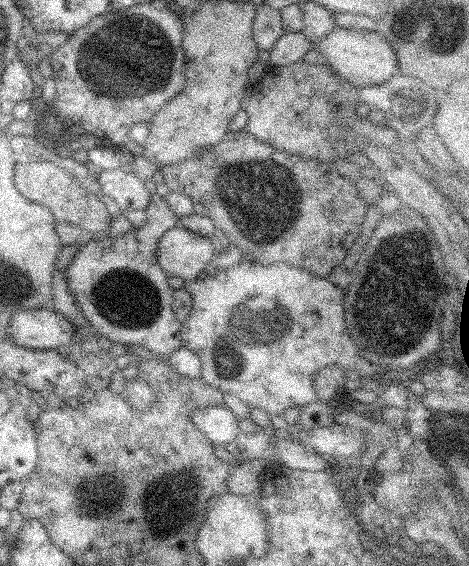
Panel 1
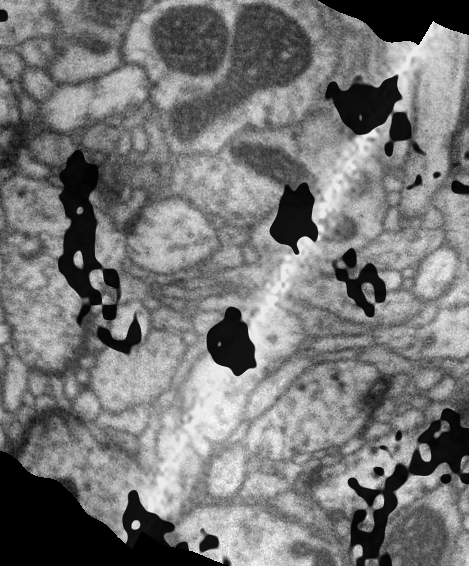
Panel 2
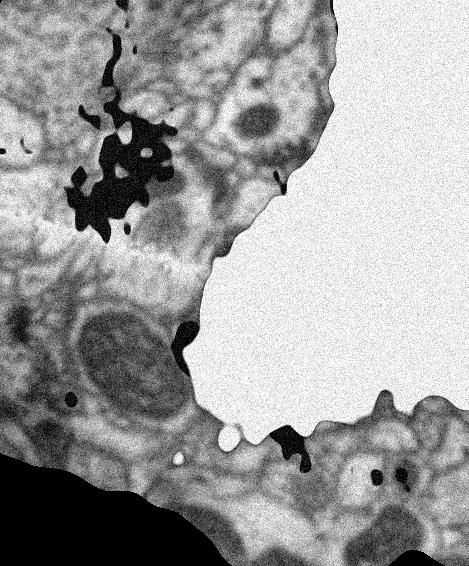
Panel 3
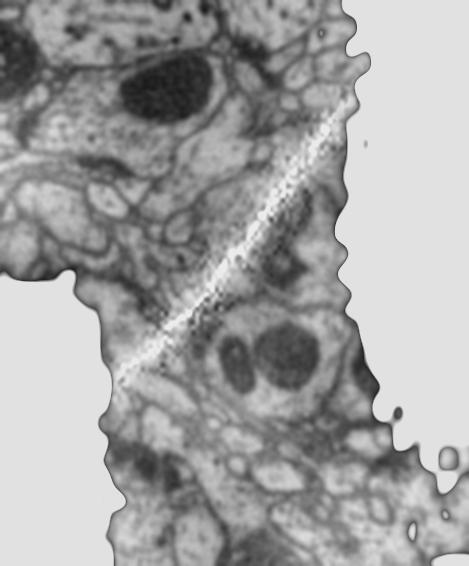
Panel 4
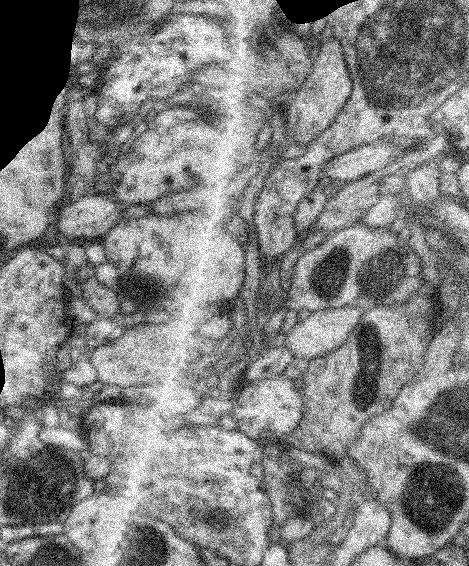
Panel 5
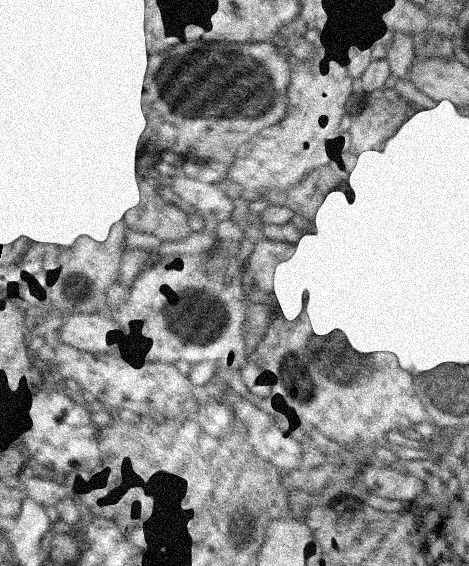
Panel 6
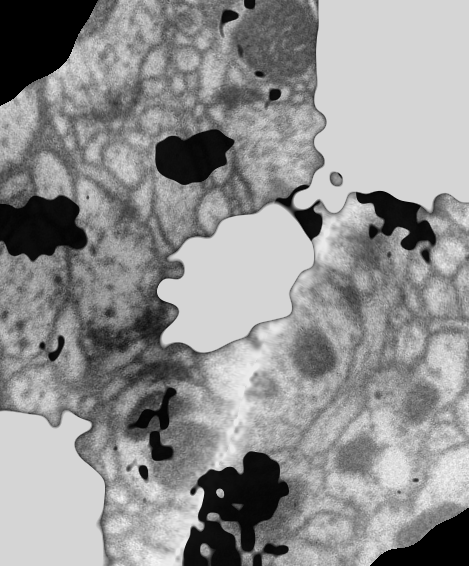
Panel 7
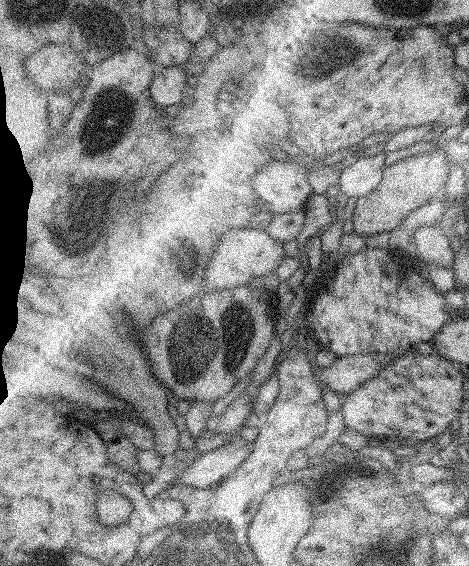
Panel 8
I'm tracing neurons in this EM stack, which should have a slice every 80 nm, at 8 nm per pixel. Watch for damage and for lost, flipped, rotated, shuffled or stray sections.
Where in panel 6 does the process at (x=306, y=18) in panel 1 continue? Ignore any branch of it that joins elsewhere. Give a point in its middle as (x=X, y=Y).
(x=400, y=57)

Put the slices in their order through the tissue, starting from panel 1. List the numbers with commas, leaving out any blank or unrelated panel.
1, 6, 3, 4, 7, 8, 5, 2

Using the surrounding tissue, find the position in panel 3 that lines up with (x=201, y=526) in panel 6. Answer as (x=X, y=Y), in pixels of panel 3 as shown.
(x=44, y=48)

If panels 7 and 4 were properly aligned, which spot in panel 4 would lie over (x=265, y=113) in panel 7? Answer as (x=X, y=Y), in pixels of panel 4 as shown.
(x=54, y=112)

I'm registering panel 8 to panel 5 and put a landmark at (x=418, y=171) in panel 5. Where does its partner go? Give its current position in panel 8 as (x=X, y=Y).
(x=177, y=455)

